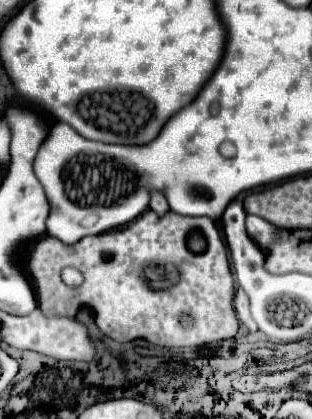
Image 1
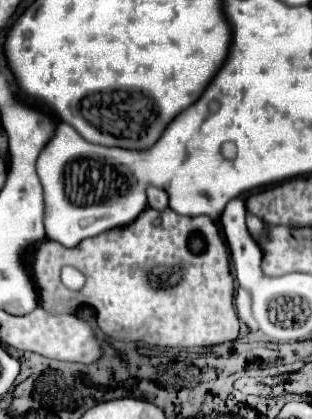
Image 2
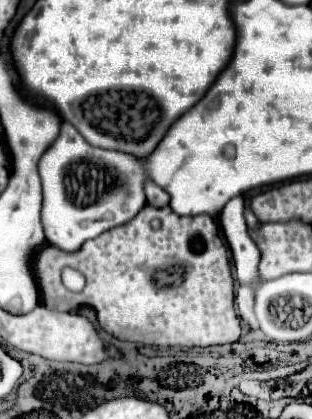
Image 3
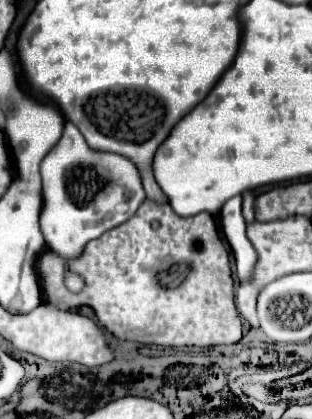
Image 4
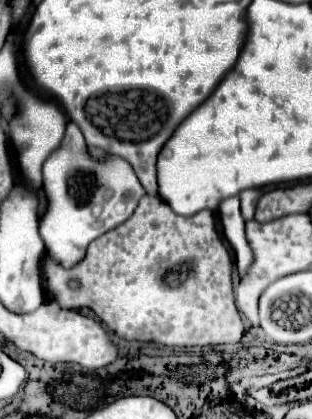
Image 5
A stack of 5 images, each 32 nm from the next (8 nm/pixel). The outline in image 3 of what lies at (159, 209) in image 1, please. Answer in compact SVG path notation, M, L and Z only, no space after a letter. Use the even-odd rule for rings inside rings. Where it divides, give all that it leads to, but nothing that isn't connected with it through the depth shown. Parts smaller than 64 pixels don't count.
M146 182L146 198L148 198L148 204L154 208L168 206L168 194L152 182Z

